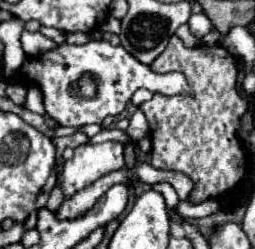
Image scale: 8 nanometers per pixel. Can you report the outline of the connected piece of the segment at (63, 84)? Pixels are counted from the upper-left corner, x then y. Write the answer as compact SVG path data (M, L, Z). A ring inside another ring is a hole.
M106 39L88 41L86 45L62 43L38 57L26 55L22 67L16 71L22 81L36 83L44 95L46 113L64 127L82 127L86 123L102 123L108 115L120 115L134 95L136 89L144 87L152 93L162 95L190 95L190 87L182 73L154 73L148 65L136 61L122 45L112 47ZM82 75L96 75L98 91L94 99L82 99L72 93L72 85L82 79Z

